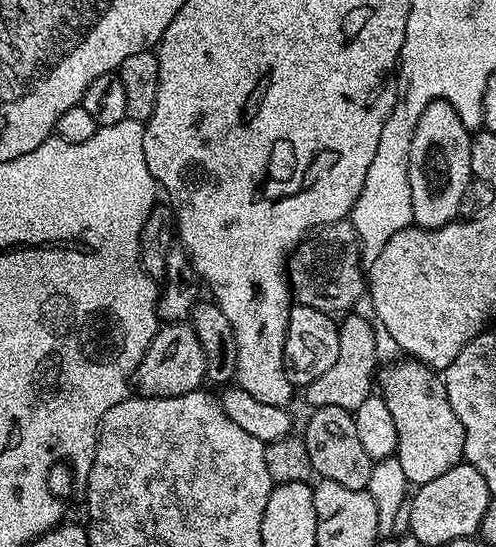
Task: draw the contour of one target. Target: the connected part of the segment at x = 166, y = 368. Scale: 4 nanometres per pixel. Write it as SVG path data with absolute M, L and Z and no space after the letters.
M165 323L150 342L146 354L142 354L142 362L138 362L134 388L142 396L154 398L181 396L187 392L197 391L203 385L200 383L205 383L207 371L208 363L191 323Z

